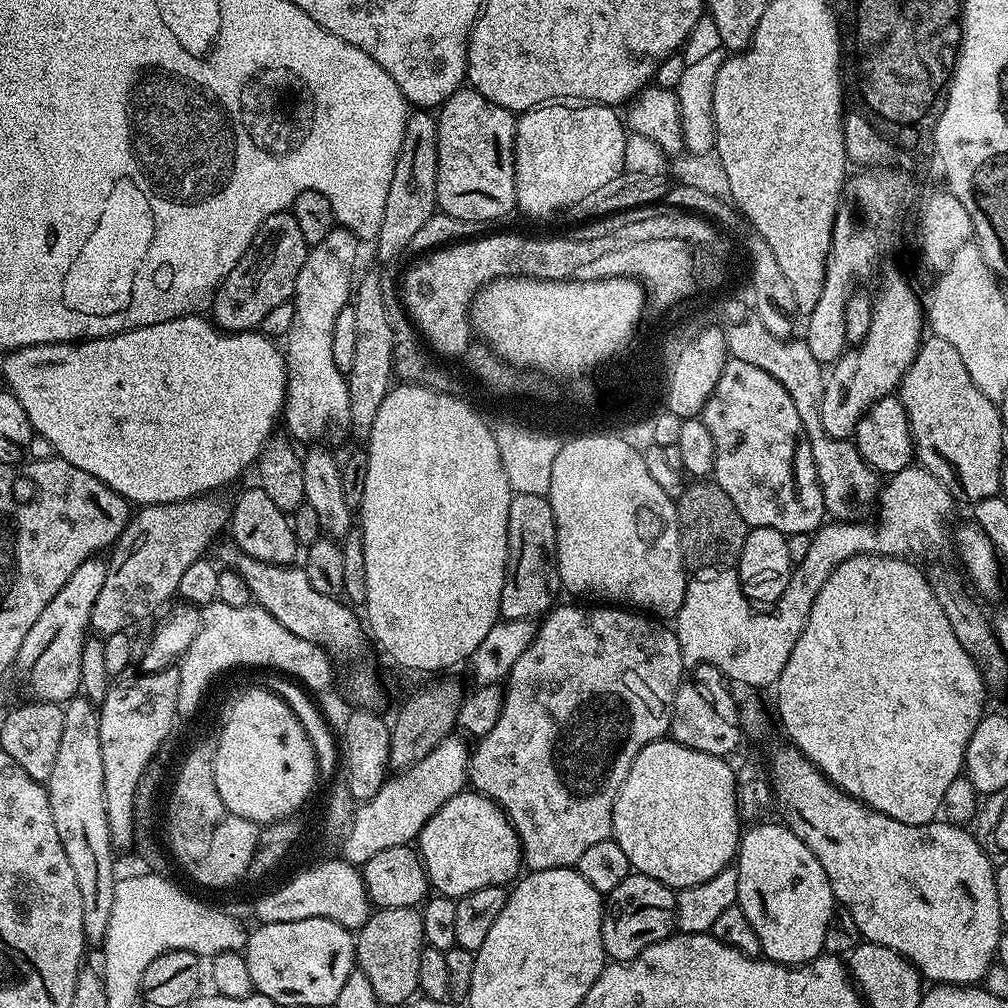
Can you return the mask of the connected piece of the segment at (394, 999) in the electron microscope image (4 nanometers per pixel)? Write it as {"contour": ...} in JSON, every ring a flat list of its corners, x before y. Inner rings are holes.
{"contour":[[419,907,376,908,355,933,354,943,359,971,370,978,370,986,374,986,374,994,381,1005,407,1005,417,995,420,986,418,961,422,959,422,950,426,946]]}

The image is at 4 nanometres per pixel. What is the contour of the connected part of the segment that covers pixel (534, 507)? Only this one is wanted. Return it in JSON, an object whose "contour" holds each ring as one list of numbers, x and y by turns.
{"contour":[[513,495,508,519,508,569,502,586,500,615,505,620,531,620,543,617,557,603,556,591,561,591,560,571,556,568,556,519,547,496]]}

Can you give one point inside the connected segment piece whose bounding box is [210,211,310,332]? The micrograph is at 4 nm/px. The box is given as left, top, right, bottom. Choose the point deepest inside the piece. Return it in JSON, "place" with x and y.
{"place":[266,274]}

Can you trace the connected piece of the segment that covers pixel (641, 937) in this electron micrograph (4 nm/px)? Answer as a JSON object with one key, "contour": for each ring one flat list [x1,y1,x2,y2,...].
{"contour":[[629,874,612,892,607,893,602,918,602,946,609,961,629,960,646,946,662,942,676,928,676,892,649,876]]}

